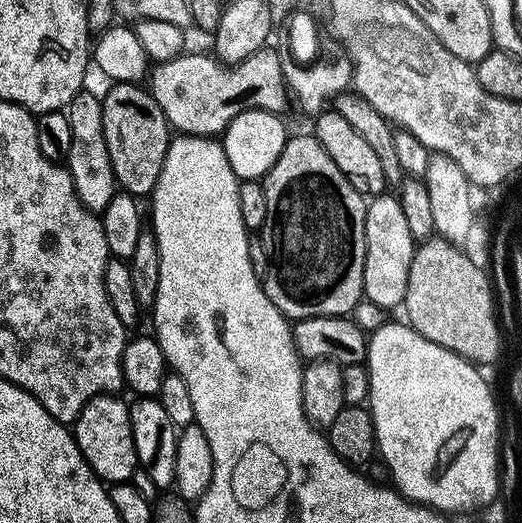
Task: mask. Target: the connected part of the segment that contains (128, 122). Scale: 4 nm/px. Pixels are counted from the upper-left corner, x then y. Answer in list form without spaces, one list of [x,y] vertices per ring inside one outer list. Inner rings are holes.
[[[120,81],[110,88],[101,97],[109,163],[113,167],[116,186],[136,199],[143,199],[155,190],[161,167],[165,163],[167,148],[173,140],[173,130],[157,99],[153,99],[153,95],[142,84]]]

